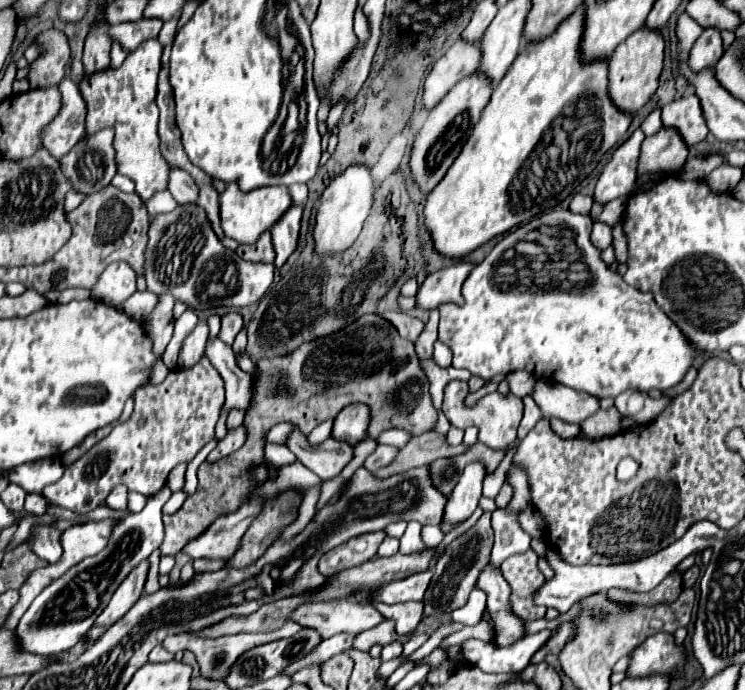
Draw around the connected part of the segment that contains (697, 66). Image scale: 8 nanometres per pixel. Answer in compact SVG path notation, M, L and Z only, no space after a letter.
M706 28L704 34L696 40L694 48L690 50L688 66L692 72L702 72L706 68L714 68L722 54L724 54L724 50L722 50L720 30Z

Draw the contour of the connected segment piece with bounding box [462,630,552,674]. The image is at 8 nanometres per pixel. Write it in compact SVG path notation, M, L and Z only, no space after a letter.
M542 630L538 634L524 636L508 646L486 644L482 640L466 640L462 644L462 652L468 662L474 662L484 672L514 674L522 672L530 664L534 652L542 648L550 640L550 636L552 636L550 630Z

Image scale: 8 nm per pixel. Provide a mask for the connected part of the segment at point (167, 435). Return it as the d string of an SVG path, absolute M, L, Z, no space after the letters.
M206 356L188 370L174 370L162 384L140 388L134 396L132 416L116 424L110 436L100 440L88 454L66 466L62 478L46 486L40 494L48 504L76 514L92 512L120 482L132 492L152 496L166 484L176 464L190 462L196 452L214 438L222 404L224 380Z

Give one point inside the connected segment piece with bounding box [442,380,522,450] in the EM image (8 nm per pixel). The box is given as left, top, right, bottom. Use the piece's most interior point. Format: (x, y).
(497, 417)

